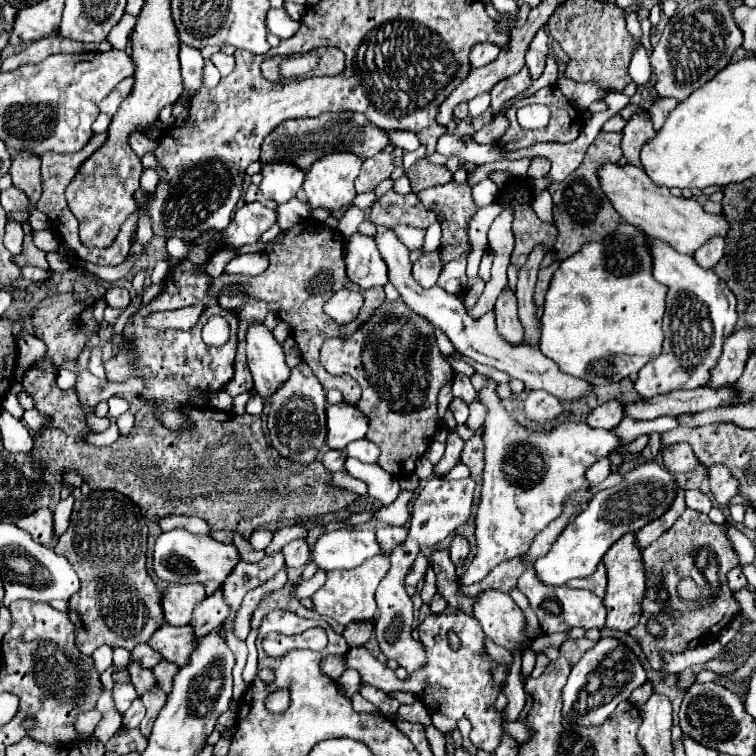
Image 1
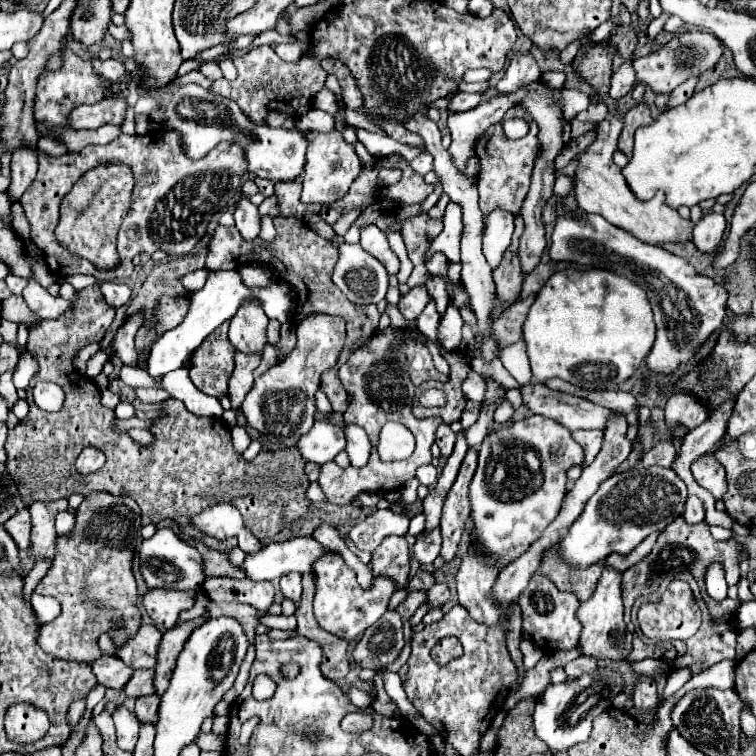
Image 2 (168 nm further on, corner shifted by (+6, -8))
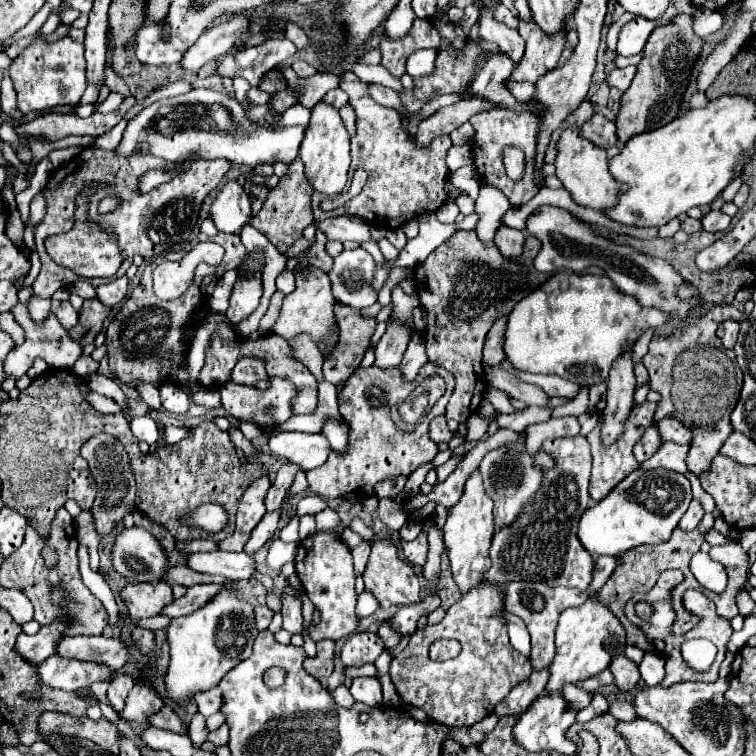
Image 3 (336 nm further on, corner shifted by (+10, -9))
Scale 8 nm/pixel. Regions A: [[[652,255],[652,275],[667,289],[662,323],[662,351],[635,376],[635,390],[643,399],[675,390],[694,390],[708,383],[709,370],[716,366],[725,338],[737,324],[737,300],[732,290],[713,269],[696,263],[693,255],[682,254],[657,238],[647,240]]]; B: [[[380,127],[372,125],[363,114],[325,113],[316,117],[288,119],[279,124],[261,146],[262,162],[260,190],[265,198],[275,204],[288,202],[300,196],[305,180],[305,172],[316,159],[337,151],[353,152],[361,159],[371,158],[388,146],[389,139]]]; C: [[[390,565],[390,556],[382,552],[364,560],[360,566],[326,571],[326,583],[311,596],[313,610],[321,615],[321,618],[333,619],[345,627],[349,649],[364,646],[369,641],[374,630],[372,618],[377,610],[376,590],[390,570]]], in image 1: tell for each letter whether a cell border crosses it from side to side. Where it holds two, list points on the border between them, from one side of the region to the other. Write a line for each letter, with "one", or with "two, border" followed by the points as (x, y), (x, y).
A: one
B: two, border (262, 162), (273, 160), (290, 161), (304, 172)
C: two, border (371, 621), (369, 619), (351, 621), (345, 627)

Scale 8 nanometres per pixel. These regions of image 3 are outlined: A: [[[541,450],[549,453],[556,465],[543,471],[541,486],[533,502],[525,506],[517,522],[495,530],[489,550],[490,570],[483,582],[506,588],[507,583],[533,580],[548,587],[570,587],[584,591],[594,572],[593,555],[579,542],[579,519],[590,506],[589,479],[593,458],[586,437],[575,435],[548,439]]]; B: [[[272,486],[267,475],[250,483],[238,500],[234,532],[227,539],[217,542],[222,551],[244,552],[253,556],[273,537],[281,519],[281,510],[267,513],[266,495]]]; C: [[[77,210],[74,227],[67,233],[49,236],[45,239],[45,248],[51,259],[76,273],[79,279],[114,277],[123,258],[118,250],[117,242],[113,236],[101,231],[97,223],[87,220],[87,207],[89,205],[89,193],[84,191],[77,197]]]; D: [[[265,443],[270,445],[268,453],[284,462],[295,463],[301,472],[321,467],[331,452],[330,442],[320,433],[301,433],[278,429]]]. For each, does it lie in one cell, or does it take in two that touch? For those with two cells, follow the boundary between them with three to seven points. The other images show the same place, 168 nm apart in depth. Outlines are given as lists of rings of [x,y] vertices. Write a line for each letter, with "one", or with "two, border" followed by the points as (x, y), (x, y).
A: one
B: two, border (266, 511), (251, 530), (242, 547), (243, 549)
C: one
D: one

